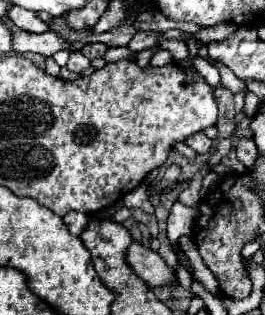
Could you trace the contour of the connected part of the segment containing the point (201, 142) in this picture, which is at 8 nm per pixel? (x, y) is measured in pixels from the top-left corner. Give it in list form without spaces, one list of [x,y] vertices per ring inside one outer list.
[[[197,132],[197,134],[189,136],[189,138],[185,140],[185,144],[187,144],[189,148],[193,148],[197,154],[205,154],[205,152],[209,152],[209,148],[211,148],[213,142],[211,142],[203,132]]]

